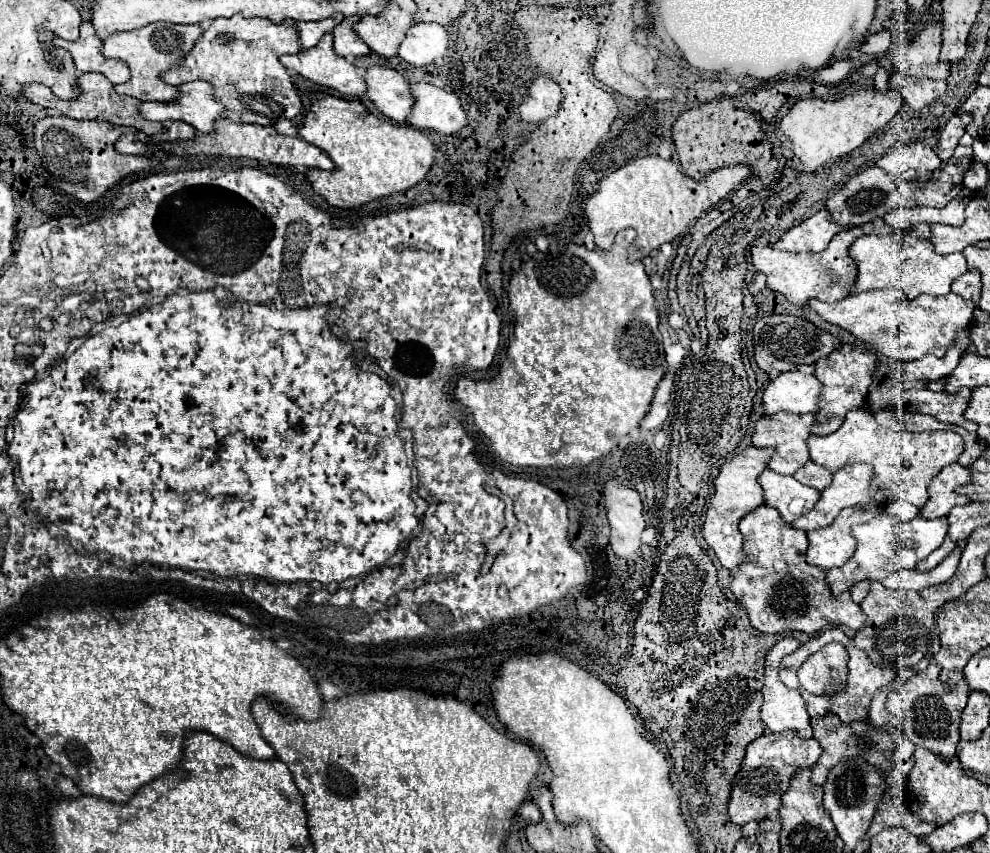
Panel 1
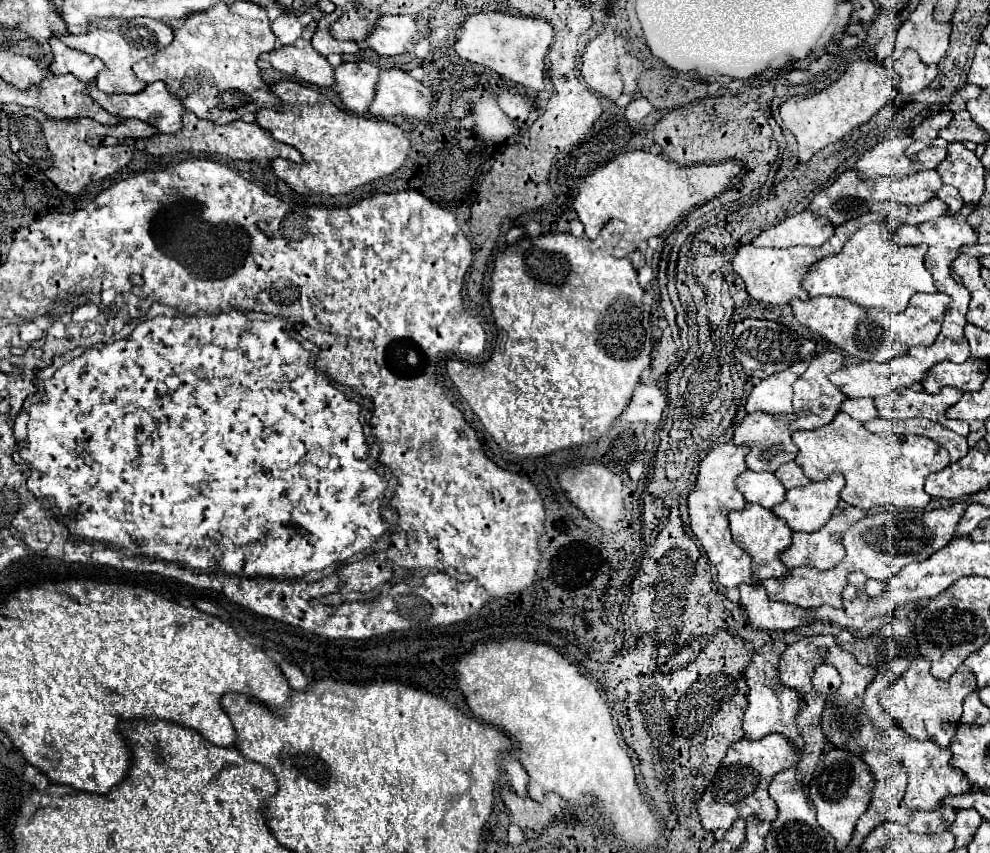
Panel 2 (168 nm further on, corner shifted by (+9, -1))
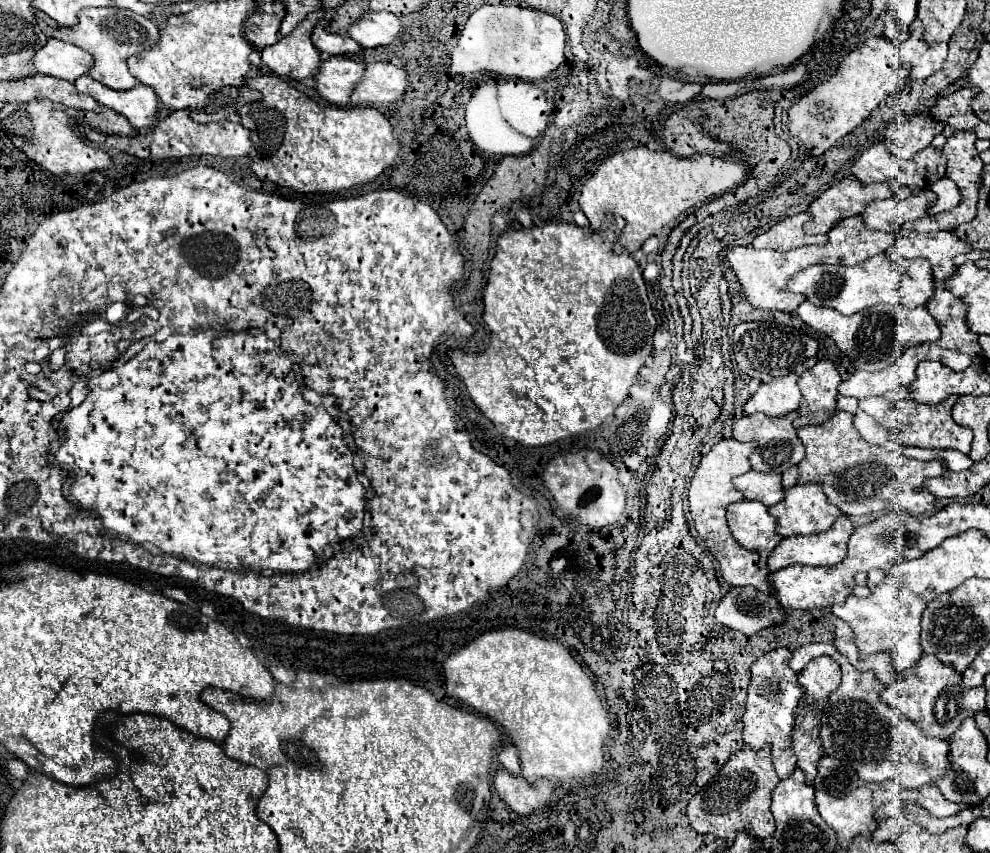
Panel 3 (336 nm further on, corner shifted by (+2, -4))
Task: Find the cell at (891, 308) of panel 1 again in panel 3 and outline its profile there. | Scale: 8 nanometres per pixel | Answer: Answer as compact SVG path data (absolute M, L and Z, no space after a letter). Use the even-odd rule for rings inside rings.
M809 300L801 302L797 308L799 318L809 324L813 330L827 334L837 348L851 358L857 370L867 370L867 372L877 372L893 362L899 360L899 356L911 348L919 346L923 342L935 342L941 336L941 330L935 322L935 318L927 312L927 304L907 310L903 306L893 306L893 304L879 304L875 308L867 308L859 314L853 316L843 316L835 312L835 308L825 308L825 306L815 306Z

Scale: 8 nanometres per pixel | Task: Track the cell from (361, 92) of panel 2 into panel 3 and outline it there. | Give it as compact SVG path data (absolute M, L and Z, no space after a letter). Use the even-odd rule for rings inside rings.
M329 56L321 62L321 70L315 76L317 92L335 106L349 106L355 84L363 78L363 62L355 62L345 56Z

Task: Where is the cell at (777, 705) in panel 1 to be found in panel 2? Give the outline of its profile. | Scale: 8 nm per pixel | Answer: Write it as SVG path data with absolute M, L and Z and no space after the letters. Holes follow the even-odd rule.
M772 641L766 643L750 661L750 665L744 669L744 677L746 677L746 685L748 685L748 707L744 711L744 719L742 719L742 729L744 729L744 737L746 739L762 739L764 735L770 733L782 733L792 745L796 745L796 749L802 749L802 737L800 731L796 729L794 717L798 713L800 707L800 695L796 689L784 687L778 679L778 659L784 653L786 643L784 641Z

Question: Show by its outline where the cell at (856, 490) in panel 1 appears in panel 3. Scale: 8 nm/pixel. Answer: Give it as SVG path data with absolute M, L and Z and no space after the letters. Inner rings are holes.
M803 484L785 488L785 498L771 506L769 514L777 518L781 536L795 536L827 532L841 510L827 500L819 484Z

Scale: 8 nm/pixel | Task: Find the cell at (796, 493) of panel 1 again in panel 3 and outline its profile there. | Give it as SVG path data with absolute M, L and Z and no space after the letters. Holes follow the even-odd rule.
M749 470L743 476L733 478L733 484L747 500L759 500L765 506L773 506L779 500L783 500L783 486L781 486L781 474L777 472L755 472Z

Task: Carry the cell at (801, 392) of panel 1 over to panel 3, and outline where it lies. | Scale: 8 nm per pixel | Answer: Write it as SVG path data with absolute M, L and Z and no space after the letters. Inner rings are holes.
M787 374L785 378L775 378L767 384L761 384L759 390L747 400L745 412L747 414L763 412L767 416L783 416L795 412L801 402L797 380L799 380L797 374Z

